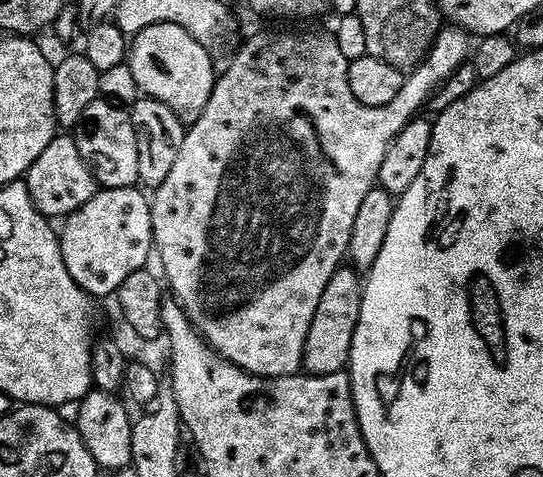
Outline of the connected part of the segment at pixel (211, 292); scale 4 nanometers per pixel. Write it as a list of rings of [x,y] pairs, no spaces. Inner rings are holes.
[[[446,25],[437,34],[433,47],[425,59],[405,74],[403,88],[395,95],[395,100],[382,106],[359,104],[351,96],[351,84],[347,84],[347,68],[350,59],[339,52],[339,44],[332,33],[324,34],[321,30],[305,30],[302,34],[253,34],[237,50],[237,55],[229,62],[225,71],[216,75],[213,91],[203,108],[201,115],[188,123],[185,134],[177,146],[175,164],[167,172],[167,180],[152,191],[151,224],[153,225],[153,245],[155,254],[161,257],[161,266],[165,269],[164,281],[171,289],[172,297],[185,310],[189,323],[208,342],[210,348],[228,362],[234,362],[249,374],[258,374],[260,378],[278,378],[296,374],[302,369],[304,360],[304,341],[311,327],[311,320],[318,307],[319,296],[330,280],[332,274],[342,265],[346,257],[351,236],[355,212],[367,195],[369,189],[377,182],[379,164],[391,144],[391,140],[418,113],[417,110],[437,90],[440,82],[445,82],[461,65],[466,65],[471,54],[471,38],[466,31],[452,25]]]

